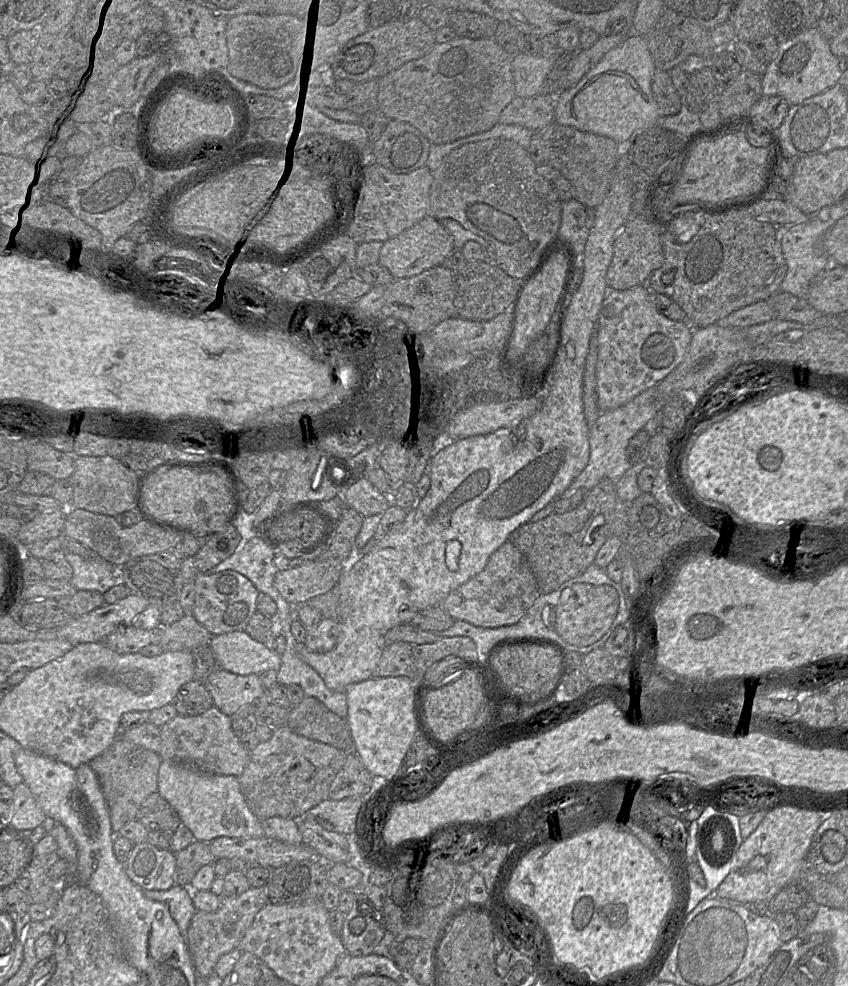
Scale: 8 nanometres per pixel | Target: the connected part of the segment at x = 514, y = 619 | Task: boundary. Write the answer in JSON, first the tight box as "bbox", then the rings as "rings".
{"bbox":[441,541,539,628],"rings":[[[506,541],[489,558],[484,569],[449,593],[441,607],[454,620],[493,628],[517,623],[539,596],[536,579],[522,553]]]}

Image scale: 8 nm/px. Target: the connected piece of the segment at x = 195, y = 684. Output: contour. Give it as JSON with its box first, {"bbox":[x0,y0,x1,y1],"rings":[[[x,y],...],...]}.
{"bbox":[172,680,214,716],"rings":[[[192,680],[180,687],[172,704],[180,716],[196,716],[211,708],[214,702],[204,682]]]}

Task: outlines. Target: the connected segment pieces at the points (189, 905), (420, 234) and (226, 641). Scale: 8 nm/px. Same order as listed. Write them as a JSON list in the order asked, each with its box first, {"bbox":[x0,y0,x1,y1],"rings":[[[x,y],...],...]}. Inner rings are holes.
[{"bbox":[143,885,196,939],"rings":[[[177,885],[166,891],[143,890],[146,898],[168,906],[172,919],[177,924],[180,934],[185,939],[191,919],[196,913],[191,899],[191,892],[189,887]]]},{"bbox":[378,216,454,279],"rings":[[[426,216],[397,237],[383,242],[378,263],[386,267],[395,279],[408,278],[441,265],[454,249],[453,238],[441,222],[433,216]]]},{"bbox":[210,630,281,675],"rings":[[[244,630],[212,636],[210,647],[218,668],[237,675],[277,671],[281,665],[281,655],[251,638]]]}]

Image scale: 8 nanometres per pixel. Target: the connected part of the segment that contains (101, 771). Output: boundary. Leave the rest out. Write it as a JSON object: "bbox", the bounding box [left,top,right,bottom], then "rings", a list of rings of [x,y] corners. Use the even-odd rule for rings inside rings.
{"bbox":[89,739,161,833],"rings":[[[125,739],[114,741],[104,752],[89,762],[96,773],[105,797],[114,833],[136,818],[142,802],[158,789],[158,770],[161,757],[157,752],[146,749]]]}

